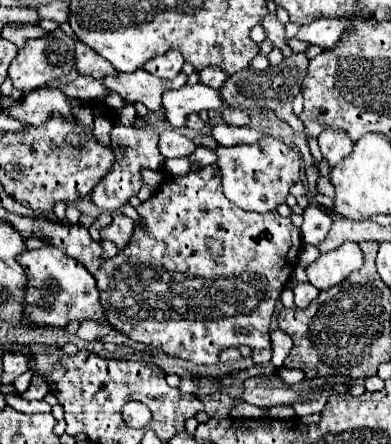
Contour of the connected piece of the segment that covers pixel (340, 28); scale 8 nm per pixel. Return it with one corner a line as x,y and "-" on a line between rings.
318,18
308,26
302,26
296,34
298,40
308,42
312,46
320,46
320,48
334,48
334,44
338,44
340,36
350,30
350,22
348,20
338,20
338,18

